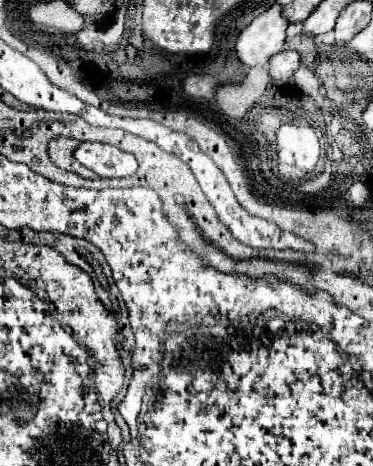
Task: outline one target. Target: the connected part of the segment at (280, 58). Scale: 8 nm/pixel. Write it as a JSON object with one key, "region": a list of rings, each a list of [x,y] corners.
{"region":[[[280,51],[274,57],[270,57],[270,75],[272,79],[286,81],[294,75],[294,71],[300,67],[300,57],[294,51]]]}

